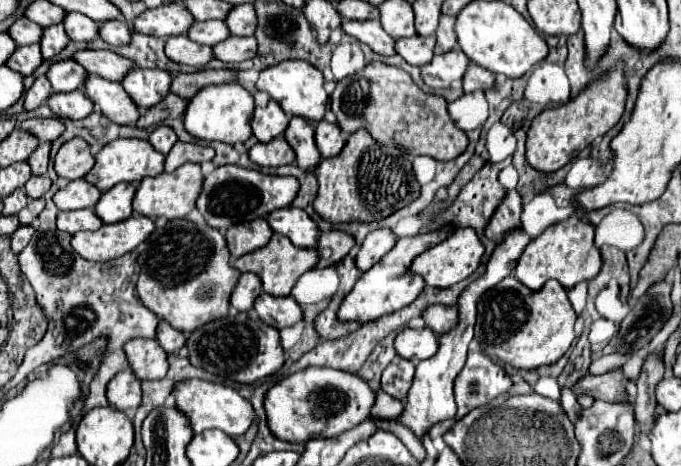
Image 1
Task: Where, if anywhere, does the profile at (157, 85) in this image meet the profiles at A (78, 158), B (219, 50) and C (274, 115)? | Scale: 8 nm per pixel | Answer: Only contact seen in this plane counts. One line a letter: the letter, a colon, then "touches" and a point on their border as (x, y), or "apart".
A: apart
B: apart
C: apart

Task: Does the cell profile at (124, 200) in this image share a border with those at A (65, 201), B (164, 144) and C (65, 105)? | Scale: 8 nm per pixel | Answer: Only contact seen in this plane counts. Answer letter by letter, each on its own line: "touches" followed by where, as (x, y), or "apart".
A: touches (98, 200)
B: apart
C: apart

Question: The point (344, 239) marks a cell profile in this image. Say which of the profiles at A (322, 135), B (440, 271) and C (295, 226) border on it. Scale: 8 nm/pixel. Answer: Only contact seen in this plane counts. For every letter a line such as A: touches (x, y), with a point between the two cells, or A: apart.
A: apart
B: apart
C: touches (317, 239)

